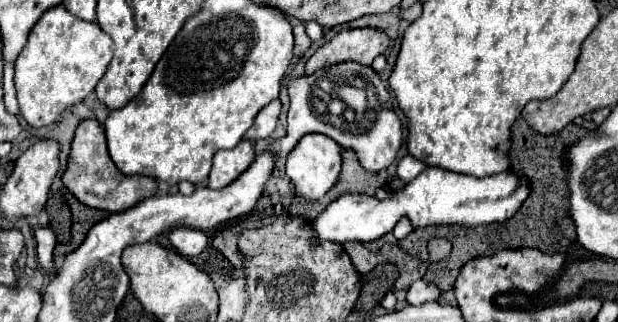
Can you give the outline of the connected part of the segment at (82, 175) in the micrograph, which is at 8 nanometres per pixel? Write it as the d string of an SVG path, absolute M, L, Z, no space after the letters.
M83 119L73 135L71 141L71 153L67 161L67 169L61 177L63 185L87 207L93 209L103 209L103 211L125 211L139 201L151 197L157 193L157 181L153 177L127 177L119 173L115 163L111 161L107 153L107 143L105 143L105 133L103 127L97 119Z

